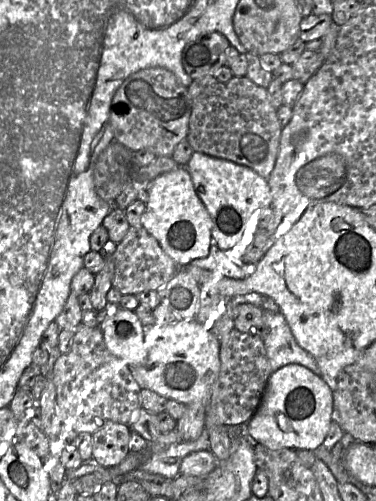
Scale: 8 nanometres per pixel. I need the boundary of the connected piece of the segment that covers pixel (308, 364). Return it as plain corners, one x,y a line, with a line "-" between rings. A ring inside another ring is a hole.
263,310
263,321
263,342
271,372
286,364
297,363
319,374
315,359
297,343
279,310

